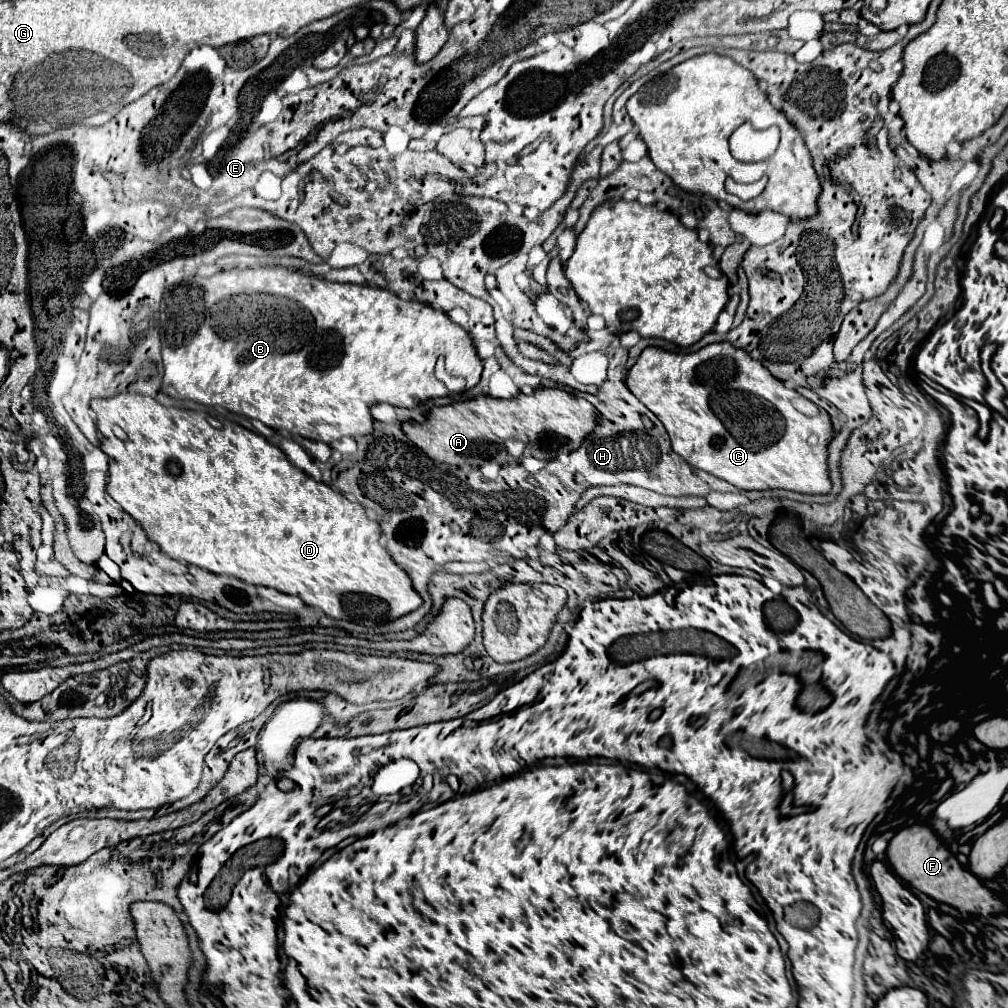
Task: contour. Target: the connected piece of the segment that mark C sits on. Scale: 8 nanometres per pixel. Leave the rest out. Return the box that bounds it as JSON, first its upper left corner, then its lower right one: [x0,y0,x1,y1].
[627,342,835,494]

